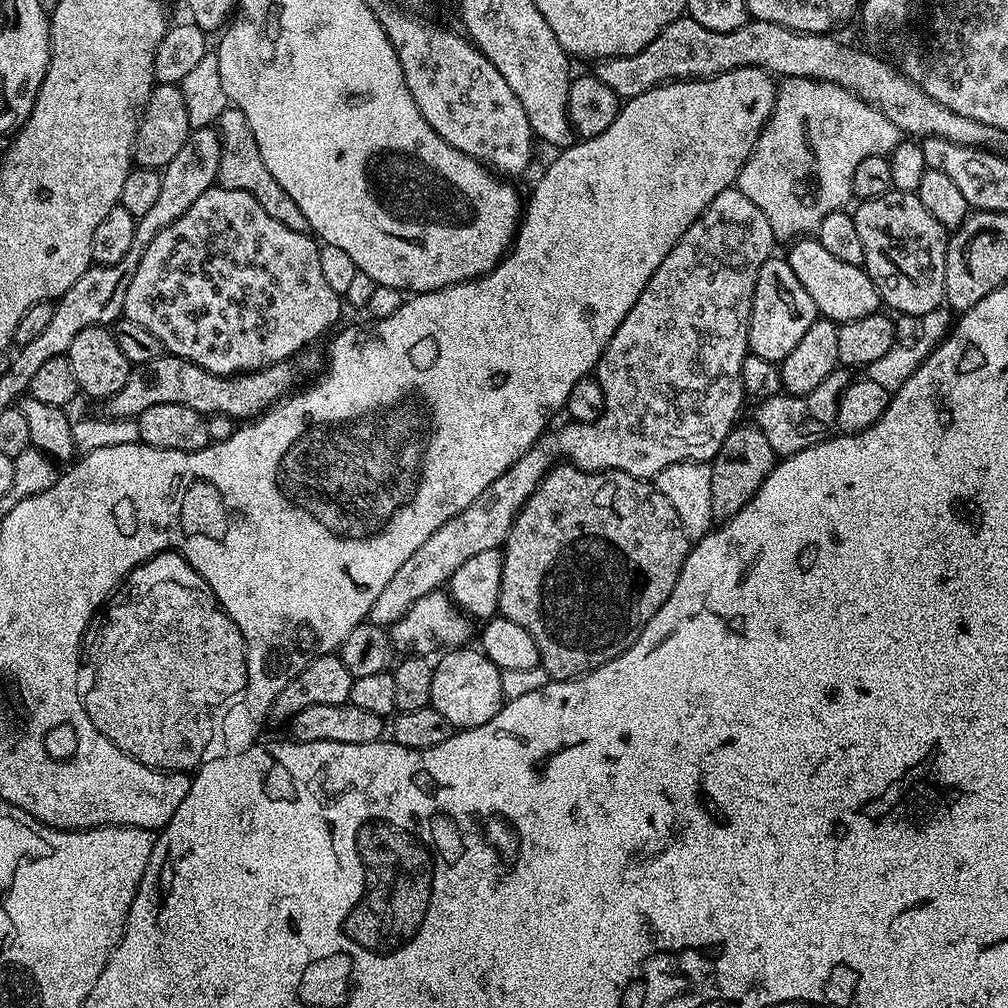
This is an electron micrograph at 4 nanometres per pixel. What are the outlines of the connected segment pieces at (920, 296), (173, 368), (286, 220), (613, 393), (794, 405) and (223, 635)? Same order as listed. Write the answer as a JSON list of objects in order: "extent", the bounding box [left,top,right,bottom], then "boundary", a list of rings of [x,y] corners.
[{"extent":[852,190,949,318],"boundary":[[[893,190],[878,198],[861,200],[852,212],[854,226],[858,226],[858,235],[862,237],[864,263],[862,265],[874,286],[880,292],[881,301],[893,308],[893,313],[901,312],[904,316],[919,318],[930,314],[930,310],[945,303],[944,283],[946,282],[946,250],[949,233],[940,225],[938,218],[922,206],[915,192]]]},{"extent":[103,350,321,422],"boundary":[[[316,350],[298,352],[289,360],[274,362],[270,366],[259,368],[257,372],[241,372],[235,376],[215,376],[194,362],[162,354],[154,358],[154,362],[133,367],[126,386],[122,386],[118,394],[103,401],[103,415],[113,420],[130,420],[139,418],[143,412],[150,410],[150,406],[174,402],[178,406],[190,406],[190,410],[203,412],[205,417],[231,416],[237,422],[247,422],[261,412],[267,412],[272,405],[279,404],[285,396],[292,395],[301,386],[307,385],[321,371],[321,353],[319,356],[312,351]]]},{"extent":[216,106,308,232],"boundary":[[[231,106],[225,108],[218,121],[218,131],[220,134],[220,161],[218,162],[216,184],[226,190],[243,190],[255,198],[258,206],[262,206],[262,210],[266,210],[266,214],[270,214],[270,218],[282,222],[282,226],[290,226],[290,230],[308,232],[306,214],[302,214],[302,210],[294,202],[294,198],[290,198],[290,194],[286,194],[286,190],[282,190],[282,186],[278,186],[278,182],[274,182],[274,174],[270,174],[270,170],[266,170],[266,162],[262,162],[262,154],[258,154],[258,142],[254,142],[254,134],[246,122],[246,114],[242,114],[242,110]]]},{"extent":[367,188,774,629],"boundary":[[[727,188],[694,223],[686,234],[666,254],[662,266],[654,270],[646,290],[638,294],[638,302],[626,314],[622,326],[614,330],[614,338],[606,346],[602,358],[596,364],[594,378],[602,386],[604,412],[594,422],[577,424],[567,422],[561,428],[553,427],[533,442],[530,450],[518,458],[466,510],[454,514],[450,522],[438,526],[406,563],[390,578],[390,582],[378,594],[374,606],[370,606],[367,623],[391,629],[397,624],[418,598],[443,589],[448,579],[462,566],[462,562],[482,554],[485,550],[500,548],[514,518],[522,506],[534,494],[551,468],[561,462],[572,464],[587,472],[625,472],[631,476],[654,478],[666,466],[678,462],[698,460],[710,462],[718,454],[724,439],[732,433],[741,419],[740,407],[746,403],[742,386],[742,362],[749,356],[748,323],[754,298],[754,286],[758,282],[758,270],[773,255],[774,237],[766,214],[746,198],[739,188]]]},{"extent":[754,366,849,457],"boundary":[[[837,366],[815,390],[805,396],[781,394],[759,401],[756,407],[754,427],[766,434],[766,442],[776,451],[777,457],[793,456],[815,444],[821,444],[837,431],[836,416],[840,395],[849,391],[849,369]]]},{"extent":[82,552,248,773],"boundary":[[[159,552],[124,577],[111,593],[103,616],[92,648],[96,669],[82,692],[84,709],[96,729],[118,750],[161,772],[191,773],[202,761],[214,762],[225,755],[226,714],[241,700],[248,681],[246,646],[242,630],[224,613],[206,581],[179,552]]]}]

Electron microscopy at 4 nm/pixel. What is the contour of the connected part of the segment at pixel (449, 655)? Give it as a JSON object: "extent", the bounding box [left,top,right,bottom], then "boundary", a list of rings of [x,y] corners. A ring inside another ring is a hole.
{"extent":[430,646,505,730],"boundary":[[[461,646],[443,653],[444,656],[434,664],[434,682],[430,685],[430,705],[438,714],[443,714],[446,722],[450,722],[453,729],[463,730],[482,726],[498,714],[498,710],[505,704],[502,694],[502,678],[500,668],[490,662],[484,653],[476,646]]]}

